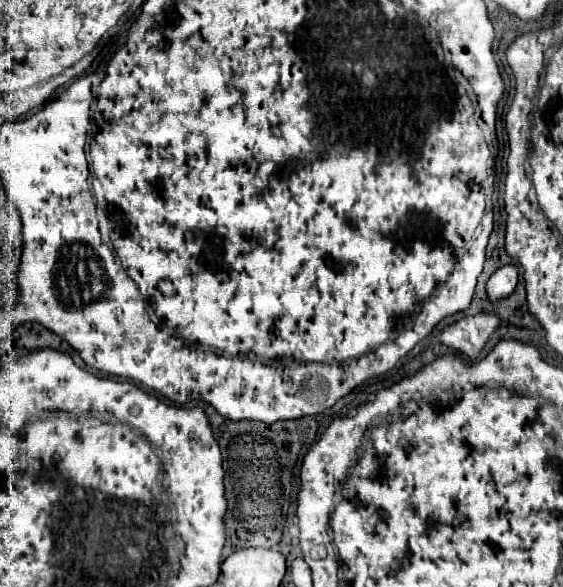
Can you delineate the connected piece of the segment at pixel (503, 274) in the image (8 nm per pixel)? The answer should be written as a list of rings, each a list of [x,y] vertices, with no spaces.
[[[503,266],[499,268],[489,280],[487,280],[487,298],[491,304],[501,302],[509,294],[515,292],[517,286],[517,268],[515,266]]]

